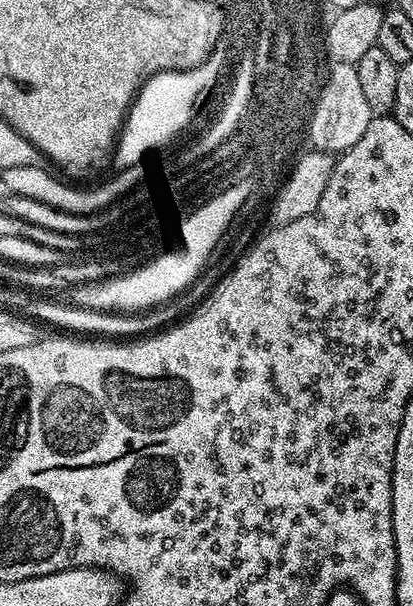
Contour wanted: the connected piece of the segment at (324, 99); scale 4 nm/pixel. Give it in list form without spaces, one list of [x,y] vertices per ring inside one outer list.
[[[355,64],[331,65],[332,73],[327,73],[323,81],[319,96],[316,99],[316,109],[308,121],[307,139],[313,147],[329,154],[343,154],[350,146],[357,144],[366,134],[366,126],[374,119],[374,113],[362,94],[362,86],[358,82]]]

